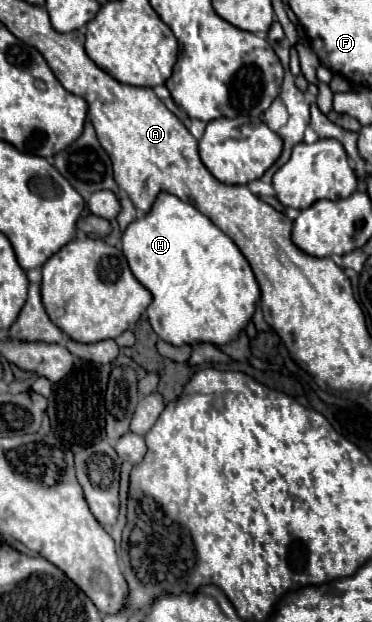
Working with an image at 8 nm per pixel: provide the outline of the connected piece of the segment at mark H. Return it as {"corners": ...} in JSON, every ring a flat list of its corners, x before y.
{"corners":[[160,194,152,212,126,228,122,246,132,274,152,294,148,320,164,342,172,346,194,346,204,342,224,346,234,342,252,322,256,302,260,302,260,288,248,260,238,246,192,204,186,204,172,194]]}

